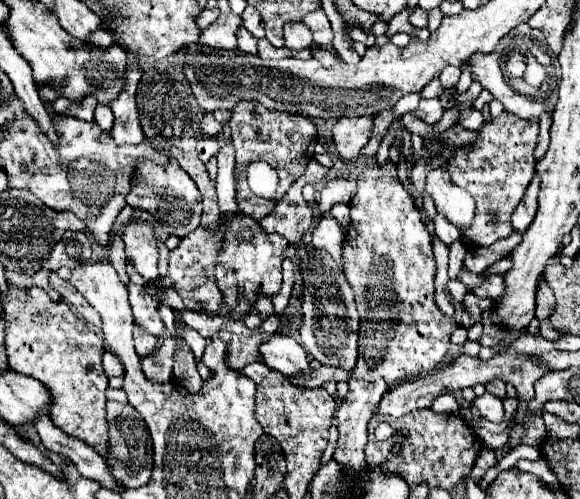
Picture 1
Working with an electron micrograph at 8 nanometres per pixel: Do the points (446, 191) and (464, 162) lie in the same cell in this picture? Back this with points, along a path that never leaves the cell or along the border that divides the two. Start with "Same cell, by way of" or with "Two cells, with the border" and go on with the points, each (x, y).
Two cells, with the border (446, 169), (451, 176), (452, 182), (468, 191), (468, 194), (471, 194), (475, 200), (476, 213), (472, 222)

